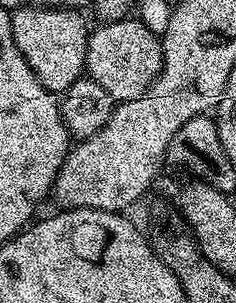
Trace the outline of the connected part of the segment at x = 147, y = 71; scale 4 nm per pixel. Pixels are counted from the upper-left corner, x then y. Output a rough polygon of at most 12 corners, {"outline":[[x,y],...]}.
{"outline":[[138,18],[88,35],[85,72],[112,101],[132,100],[163,68]]}

